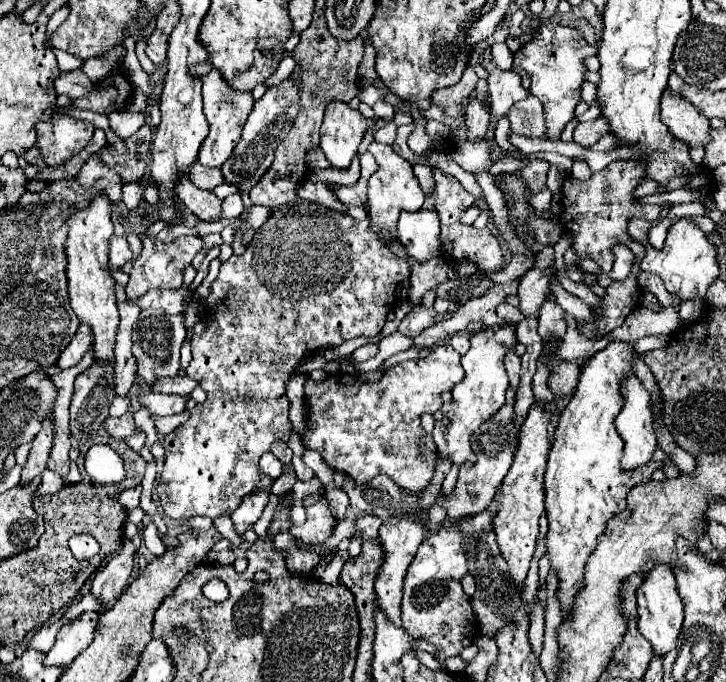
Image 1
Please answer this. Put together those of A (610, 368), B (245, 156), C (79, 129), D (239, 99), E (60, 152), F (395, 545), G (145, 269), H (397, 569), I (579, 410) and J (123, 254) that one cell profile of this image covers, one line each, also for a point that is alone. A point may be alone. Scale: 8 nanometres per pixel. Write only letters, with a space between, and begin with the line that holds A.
A I
B
C E
D
F H
G
J

